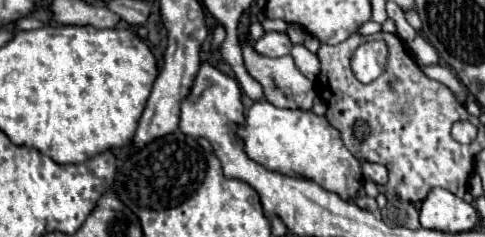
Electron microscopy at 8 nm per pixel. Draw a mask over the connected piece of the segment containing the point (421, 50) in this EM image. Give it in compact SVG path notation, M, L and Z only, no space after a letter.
M416 36L406 46L418 64L438 64L438 52L424 36Z

